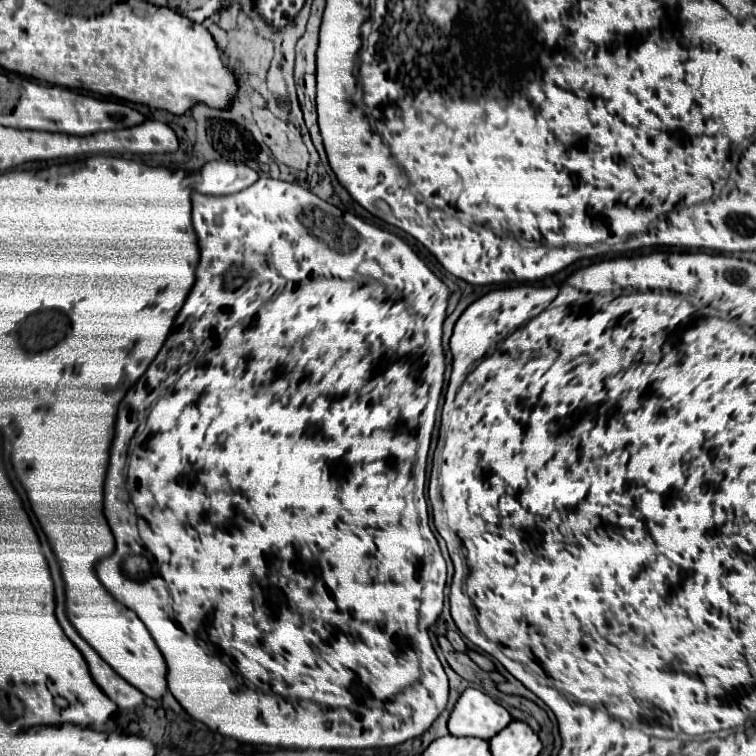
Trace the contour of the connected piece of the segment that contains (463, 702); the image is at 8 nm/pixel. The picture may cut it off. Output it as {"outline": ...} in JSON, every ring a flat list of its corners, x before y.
{"outline":[[466,689,450,715,448,729,456,737,462,735,462,737,492,739,510,721,512,715,492,697,488,697,478,689]]}

